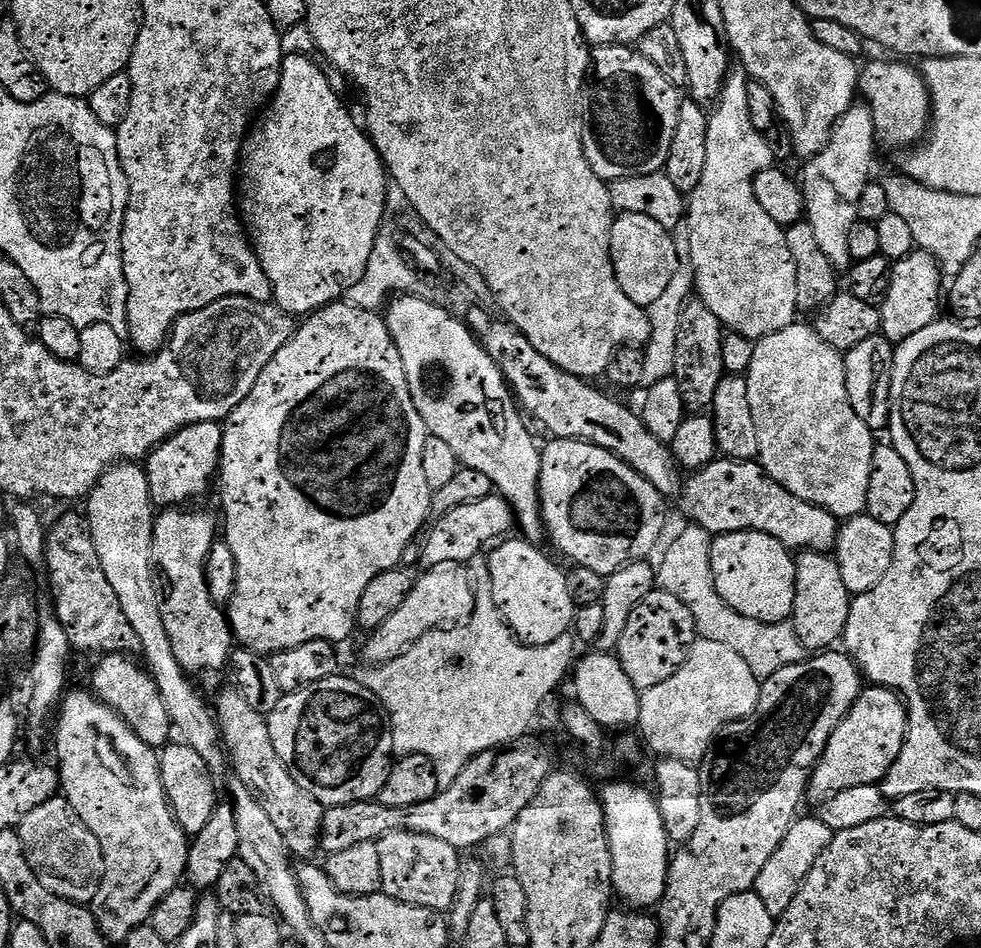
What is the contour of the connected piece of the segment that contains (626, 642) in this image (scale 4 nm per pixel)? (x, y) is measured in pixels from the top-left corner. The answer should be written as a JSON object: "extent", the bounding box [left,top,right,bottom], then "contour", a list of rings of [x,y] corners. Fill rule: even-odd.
{"extent":[614,590,697,691],"contour":[[[653,590],[634,606],[634,614],[630,614],[630,622],[626,622],[626,630],[622,630],[622,638],[614,650],[620,661],[622,670],[626,670],[626,678],[634,682],[640,691],[650,690],[650,686],[658,686],[670,678],[686,662],[690,650],[697,639],[694,616],[674,594],[666,594]]]}

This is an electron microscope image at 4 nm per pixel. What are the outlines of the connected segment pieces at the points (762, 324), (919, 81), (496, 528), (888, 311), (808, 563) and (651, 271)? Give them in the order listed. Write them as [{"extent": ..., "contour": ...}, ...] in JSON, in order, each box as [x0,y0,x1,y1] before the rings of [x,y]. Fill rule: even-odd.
[{"extent":[686,69,798,342],"contour":[[[731,69],[719,99],[709,113],[705,168],[702,170],[702,182],[698,182],[686,204],[686,225],[698,298],[714,310],[728,332],[737,332],[755,342],[790,326],[797,319],[798,278],[786,246],[785,229],[774,222],[774,218],[758,206],[758,198],[754,198],[754,178],[762,170],[773,167],[776,161],[770,146],[766,145],[766,140],[751,121],[749,83],[744,69]]]},{"extent":[858,58,932,150],"contour":[[[896,58],[888,59],[892,60],[872,60],[868,65],[863,65],[858,88],[868,105],[868,109],[872,112],[877,141],[883,147],[885,144],[888,148],[904,148],[903,150],[908,150],[913,146],[919,145],[930,131],[932,96],[928,92],[928,84],[925,82],[923,75],[917,69],[915,72],[908,65],[911,63],[901,62]]]},{"extent":[424,494,514,568],"contour":[[[499,494],[482,498],[482,502],[466,502],[466,506],[454,506],[454,510],[442,514],[435,522],[436,525],[433,523],[427,529],[428,541],[424,544],[424,560],[428,568],[436,568],[440,564],[467,565],[468,560],[479,554],[480,548],[487,549],[495,545],[514,528],[512,510],[508,501]]]},{"extent":[880,250,942,345],"contour":[[[913,250],[909,256],[892,264],[892,281],[880,309],[880,332],[893,345],[926,330],[938,318],[942,269],[929,252]]]},{"extent":[790,551,850,654],"contour":[[[801,551],[795,557],[796,562],[796,593],[794,594],[794,606],[790,623],[796,628],[798,638],[804,643],[805,649],[809,653],[819,654],[825,650],[831,649],[832,644],[841,639],[846,626],[846,618],[848,617],[848,605],[850,603],[850,594],[846,590],[846,586],[842,582],[842,576],[838,570],[835,559],[831,555],[823,552],[806,552]]]},{"extent":[611,213,679,309],"contour":[[[621,213],[611,228],[611,262],[618,284],[635,305],[648,309],[667,289],[679,264],[669,229],[644,214]]]}]

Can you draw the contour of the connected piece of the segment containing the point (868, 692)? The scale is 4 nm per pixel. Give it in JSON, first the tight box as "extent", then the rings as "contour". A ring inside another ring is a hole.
{"extent":[807,687,908,802],"contour":[[[865,687],[846,718],[842,718],[838,730],[830,734],[826,750],[812,769],[807,799],[823,802],[844,790],[867,784],[880,784],[890,766],[894,766],[898,754],[902,754],[907,733],[908,710],[900,694],[891,692],[889,688]]]}

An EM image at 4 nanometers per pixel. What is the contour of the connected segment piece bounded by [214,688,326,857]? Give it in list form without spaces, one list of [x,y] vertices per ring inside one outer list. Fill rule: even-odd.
[[[226,688],[217,696],[214,715],[231,771],[259,800],[262,810],[284,839],[289,853],[296,857],[308,856],[312,851],[317,851],[326,809],[310,794],[306,794],[298,782],[294,782],[290,770],[286,770],[282,758],[278,758],[274,742],[270,742],[270,730],[265,716],[251,709],[233,688]]]

